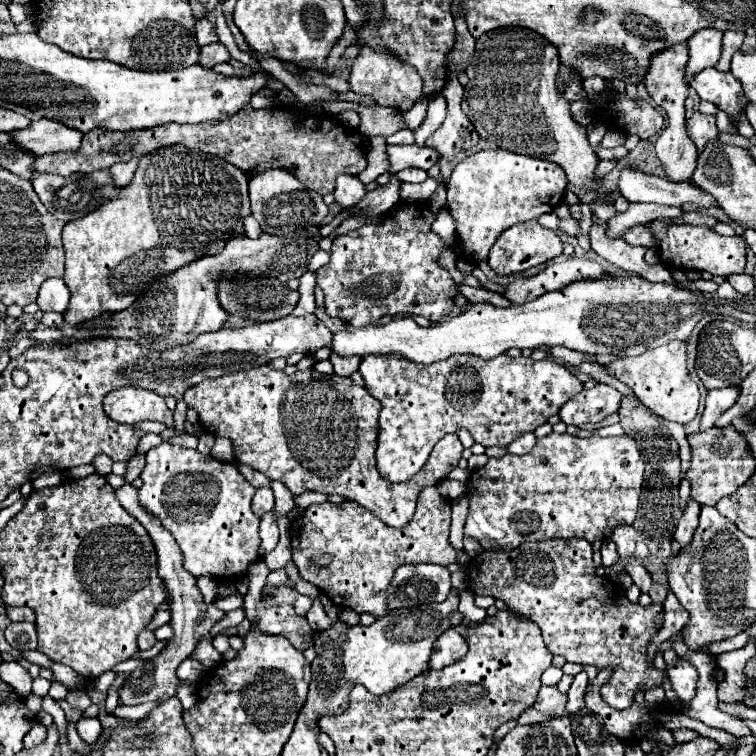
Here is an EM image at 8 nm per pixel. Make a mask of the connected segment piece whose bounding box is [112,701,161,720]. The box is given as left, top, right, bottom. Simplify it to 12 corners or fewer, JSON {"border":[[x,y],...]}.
{"border":[[161,702],[136,706],[117,706],[112,714],[138,720],[148,715]]}

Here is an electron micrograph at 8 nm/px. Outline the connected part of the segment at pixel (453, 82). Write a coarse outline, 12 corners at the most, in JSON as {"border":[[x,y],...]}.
{"border":[[450,75],[446,119],[426,145],[442,157],[476,147],[480,137],[462,113],[464,88]]}

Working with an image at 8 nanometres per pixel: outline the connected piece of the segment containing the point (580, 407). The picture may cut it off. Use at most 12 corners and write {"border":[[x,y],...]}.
{"border":[[604,383],[560,409],[568,425],[594,425],[616,413],[622,395]]}

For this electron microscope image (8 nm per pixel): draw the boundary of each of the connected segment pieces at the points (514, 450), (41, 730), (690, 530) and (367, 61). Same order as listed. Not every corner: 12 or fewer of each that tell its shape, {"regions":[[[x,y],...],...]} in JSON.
{"regions":[[[524,433],[508,445],[512,455],[524,455],[536,445],[534,433]],[[34,725],[24,737],[24,747],[40,745],[46,739],[46,727]],[[688,501],[674,539],[686,547],[698,527],[700,505]],[[360,47],[348,83],[378,105],[408,111],[422,97],[412,65]]]}

